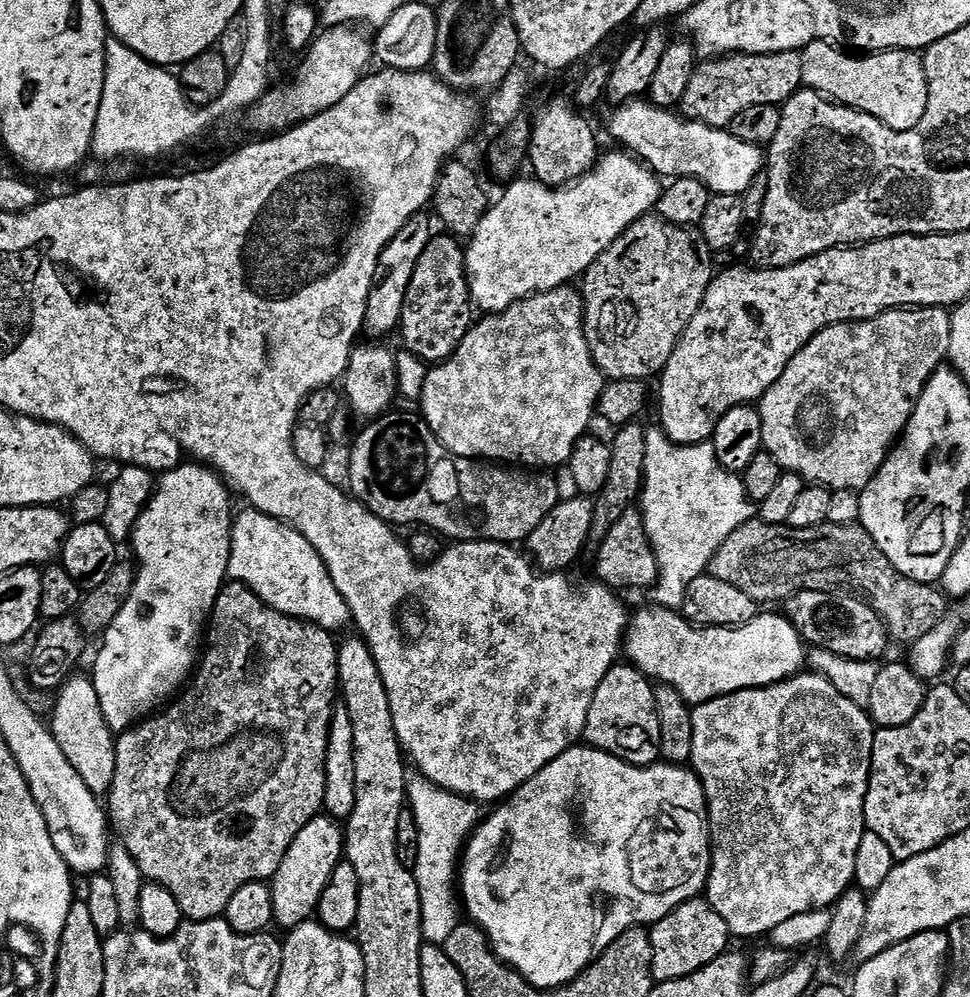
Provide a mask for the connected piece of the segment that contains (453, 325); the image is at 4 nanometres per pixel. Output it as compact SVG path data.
M433 235L426 250L422 250L422 258L418 258L414 266L414 278L410 278L398 325L398 336L404 339L405 346L428 366L448 360L474 320L474 305L468 295L468 276L464 273L465 249L457 237L443 235Z

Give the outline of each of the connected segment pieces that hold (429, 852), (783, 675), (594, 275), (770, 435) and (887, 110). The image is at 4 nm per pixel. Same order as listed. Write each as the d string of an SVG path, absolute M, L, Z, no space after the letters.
M412 774L406 780L406 804L415 816L418 830L418 856L414 875L422 906L422 934L429 944L443 946L454 934L458 917L458 869L468 837L476 831L481 819L481 805L445 788L432 784L426 777Z
M651 606L652 608L644 608L641 612L633 611L628 621L628 630L624 633L623 651L628 652L627 659L632 667L637 668L643 676L655 682L657 685L665 684L674 690L678 690L678 694L690 706L704 704L708 700L713 700L719 696L725 696L731 692L737 692L743 688L765 688L771 684L777 684L783 680L788 680L791 676L797 675L805 667L806 664L806 645L796 632L796 628L788 621L787 615L780 616L764 616L758 614L750 622L746 622L740 628L701 628L697 625L688 623L679 611L671 608L661 608L659 606Z
M649 214L636 220L596 259L582 277L584 333L590 354L608 380L643 380L659 377L675 350L684 327L694 318L714 275L714 253L699 227L683 228Z
M898 308L883 312L873 320L858 320L847 324L830 324L823 328L782 370L782 378L766 390L766 394L758 401L758 411L762 422L762 448L769 452L784 472L792 472L801 480L812 486L819 486L831 490L863 490L874 477L876 471L883 466L888 459L888 453L892 451L894 445L899 441L904 427L908 425L908 420L912 417L912 411L916 409L918 398L922 394L924 387L928 385L928 379L936 373L936 369L945 363L950 346L950 326L952 325L952 313L948 308Z
M811 40L800 52L800 57L805 89L812 89L846 108L855 108L858 112L870 114L896 132L916 129L926 114L924 62L919 51L849 54L835 43Z

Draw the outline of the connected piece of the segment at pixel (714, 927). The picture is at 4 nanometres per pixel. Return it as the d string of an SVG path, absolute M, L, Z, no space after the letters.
M697 898L680 904L666 918L651 925L652 938L652 978L653 981L681 980L690 974L700 972L710 962L714 962L729 951L730 933L726 922L707 899Z

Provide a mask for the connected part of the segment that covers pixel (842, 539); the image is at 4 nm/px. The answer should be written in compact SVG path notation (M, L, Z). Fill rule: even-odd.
M753 518L748 520L716 551L714 558L708 563L708 572L722 582L730 582L730 586L738 586L742 594L750 594L761 605L772 604L775 600L786 602L794 594L814 590L815 592L838 592L855 596L870 604L883 622L889 637L893 641L901 640L904 646L910 646L922 634L945 619L944 600L946 596L939 587L914 582L906 578L882 554L882 550L870 538L863 524L819 524L809 528L790 528L787 524L767 524L765 520Z

